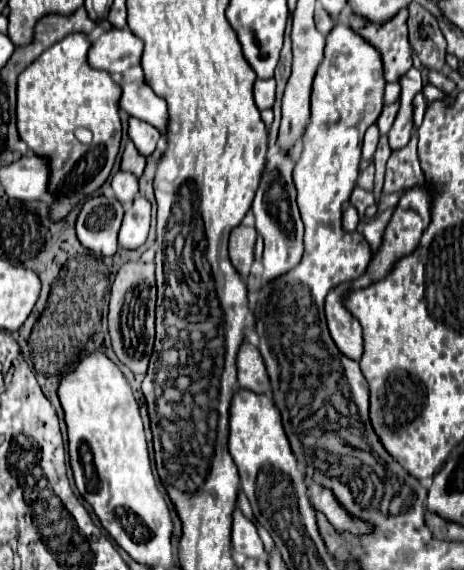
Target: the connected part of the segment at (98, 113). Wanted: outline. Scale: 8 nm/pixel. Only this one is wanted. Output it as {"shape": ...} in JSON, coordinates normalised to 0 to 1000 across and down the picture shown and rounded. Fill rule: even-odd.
{"shape":[[[151,60],[138,70],[121,74],[112,84],[103,84],[39,137],[39,189],[34,189],[39,235],[78,274],[103,281],[108,288],[103,337],[129,347],[147,347],[142,372],[151,372],[151,365],[159,365],[164,358],[177,358],[185,344],[207,337],[233,316],[263,246],[263,214],[254,204],[259,151],[241,144],[233,126],[194,119],[194,112],[185,109],[190,84],[194,70],[181,60]],[[164,225],[190,225],[198,232],[203,246],[194,256],[181,256],[164,246],[159,239]]]}

